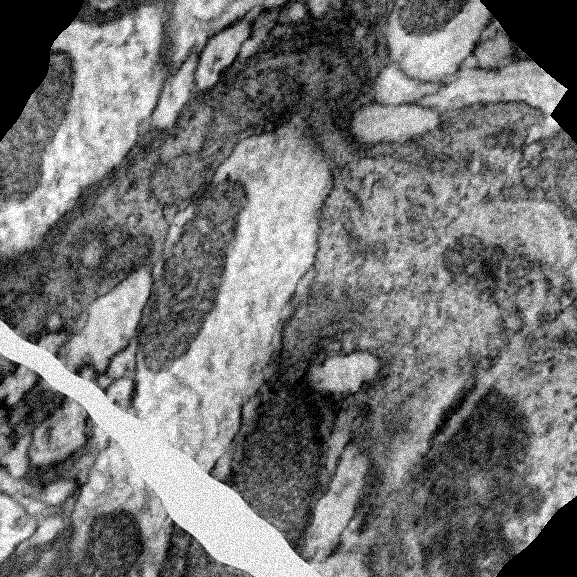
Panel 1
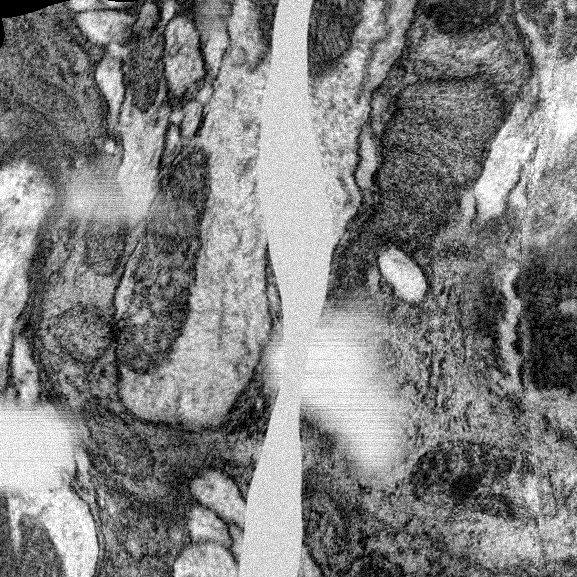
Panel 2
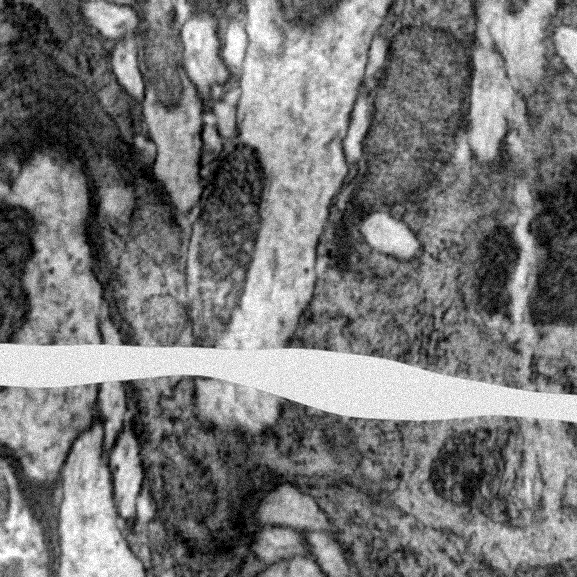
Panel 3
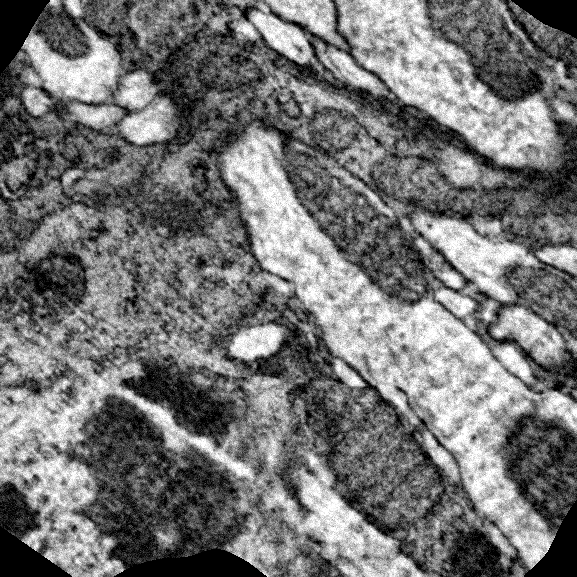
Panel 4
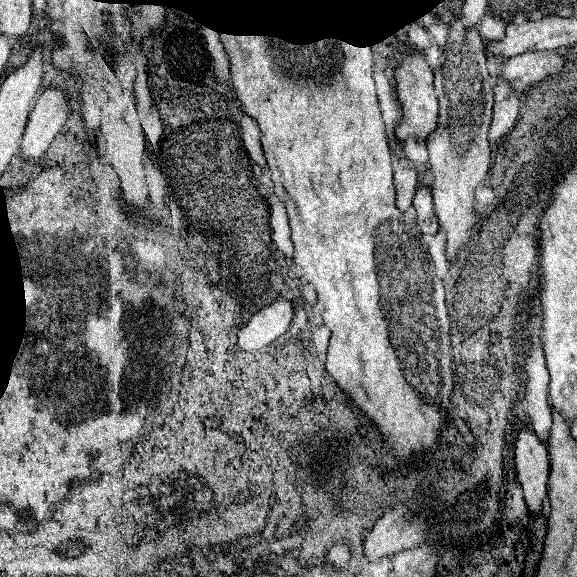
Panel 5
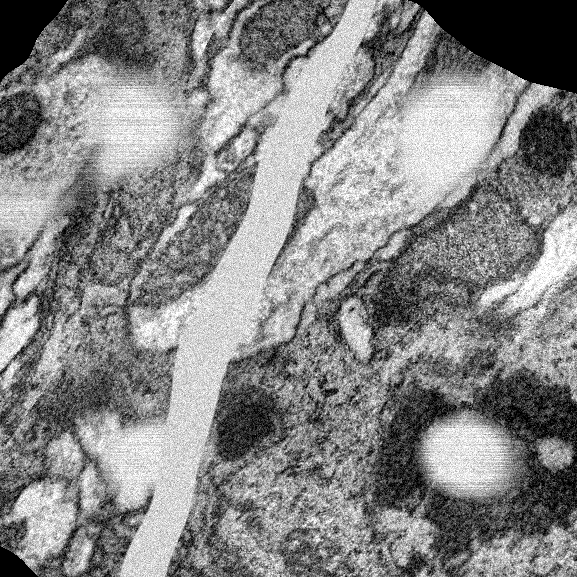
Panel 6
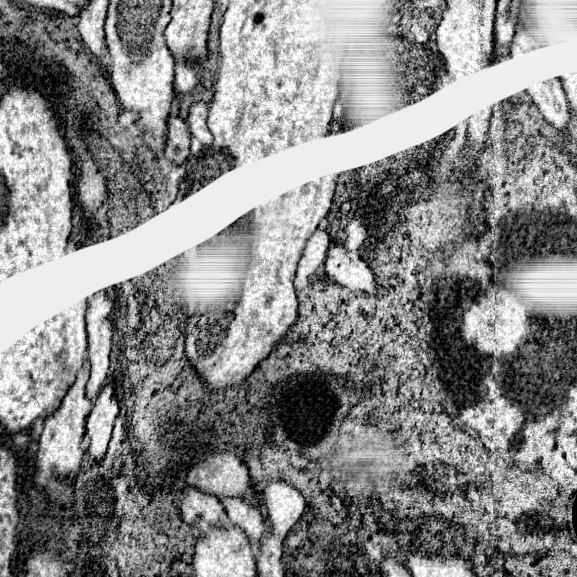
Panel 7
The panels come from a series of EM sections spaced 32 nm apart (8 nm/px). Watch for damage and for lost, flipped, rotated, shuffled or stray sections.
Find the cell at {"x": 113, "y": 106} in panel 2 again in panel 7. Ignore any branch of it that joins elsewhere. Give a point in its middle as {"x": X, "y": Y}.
{"x": 92, "y": 19}

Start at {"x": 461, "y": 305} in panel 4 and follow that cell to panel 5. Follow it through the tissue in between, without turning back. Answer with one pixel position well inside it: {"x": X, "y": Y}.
{"x": 405, "y": 180}

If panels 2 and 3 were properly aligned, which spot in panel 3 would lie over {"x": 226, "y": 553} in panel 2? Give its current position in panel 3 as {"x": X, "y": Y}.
{"x": 314, "y": 566}

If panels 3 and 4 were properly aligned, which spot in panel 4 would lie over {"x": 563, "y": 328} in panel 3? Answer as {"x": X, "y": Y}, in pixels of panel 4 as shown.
{"x": 87, "y": 417}

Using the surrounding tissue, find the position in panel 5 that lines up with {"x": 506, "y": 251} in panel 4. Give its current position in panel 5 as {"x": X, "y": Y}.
{"x": 476, "y": 172}

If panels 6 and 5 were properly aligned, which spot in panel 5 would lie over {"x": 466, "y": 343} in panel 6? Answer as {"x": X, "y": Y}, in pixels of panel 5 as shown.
{"x": 148, "y": 239}

